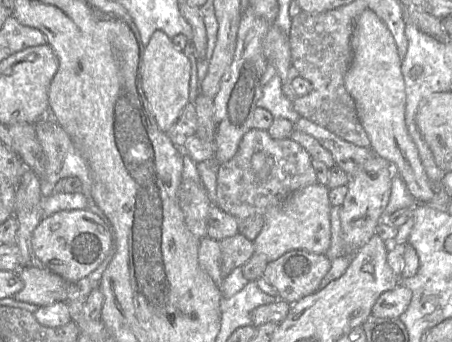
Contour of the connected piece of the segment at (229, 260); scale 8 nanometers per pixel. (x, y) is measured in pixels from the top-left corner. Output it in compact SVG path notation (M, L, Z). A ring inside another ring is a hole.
M240 233L220 240L219 245L223 278L235 268L242 267L255 253L253 242Z

